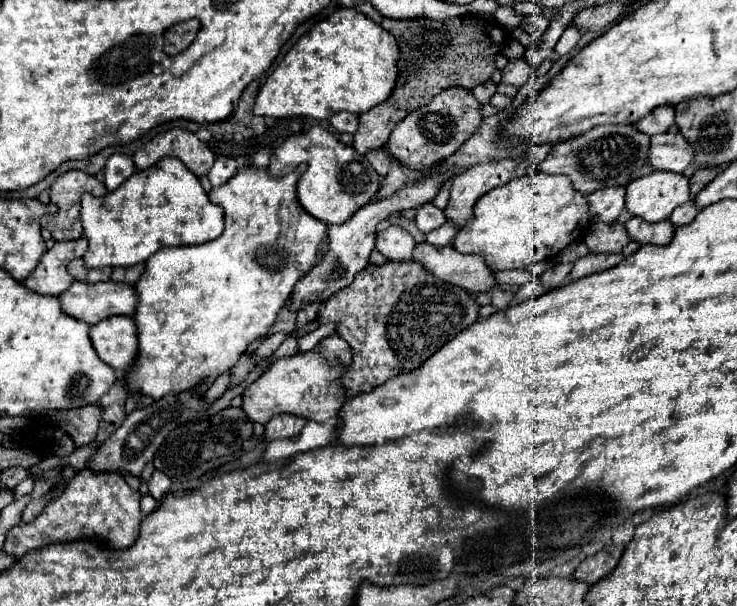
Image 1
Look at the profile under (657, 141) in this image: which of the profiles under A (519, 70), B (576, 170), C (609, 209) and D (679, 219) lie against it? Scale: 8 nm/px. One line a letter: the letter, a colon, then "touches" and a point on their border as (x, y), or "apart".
A: apart
B: touches (648, 149)
C: apart
D: apart

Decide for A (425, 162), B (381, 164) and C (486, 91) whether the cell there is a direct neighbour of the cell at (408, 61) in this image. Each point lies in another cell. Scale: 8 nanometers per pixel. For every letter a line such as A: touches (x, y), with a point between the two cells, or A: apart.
A: touches (422, 107)
B: touches (374, 149)
C: touches (480, 83)

